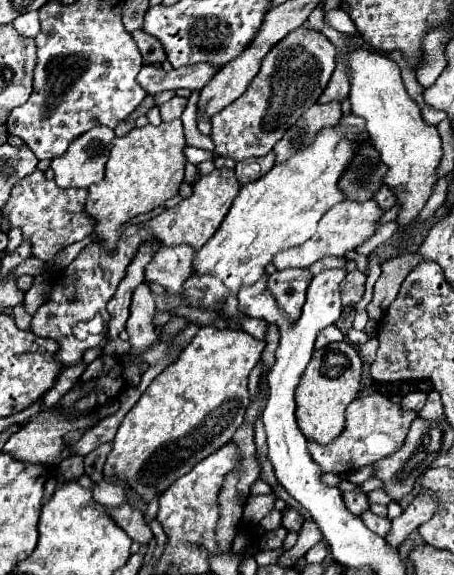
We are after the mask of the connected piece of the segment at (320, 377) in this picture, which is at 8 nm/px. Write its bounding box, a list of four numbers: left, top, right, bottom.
[295,340,363,444]

